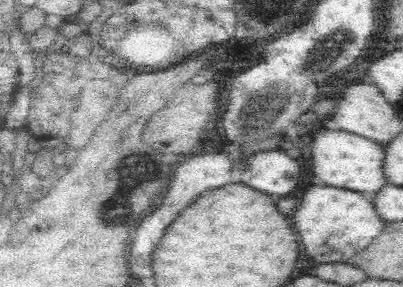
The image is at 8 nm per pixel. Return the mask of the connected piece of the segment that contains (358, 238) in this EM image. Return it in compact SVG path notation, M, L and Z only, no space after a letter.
M307 186L293 212L293 228L301 238L305 254L315 262L348 262L353 254L371 244L373 238L381 232L384 223L385 221L377 216L370 196L366 197L362 193L343 190L343 188L331 188L331 186L323 186L323 188Z

